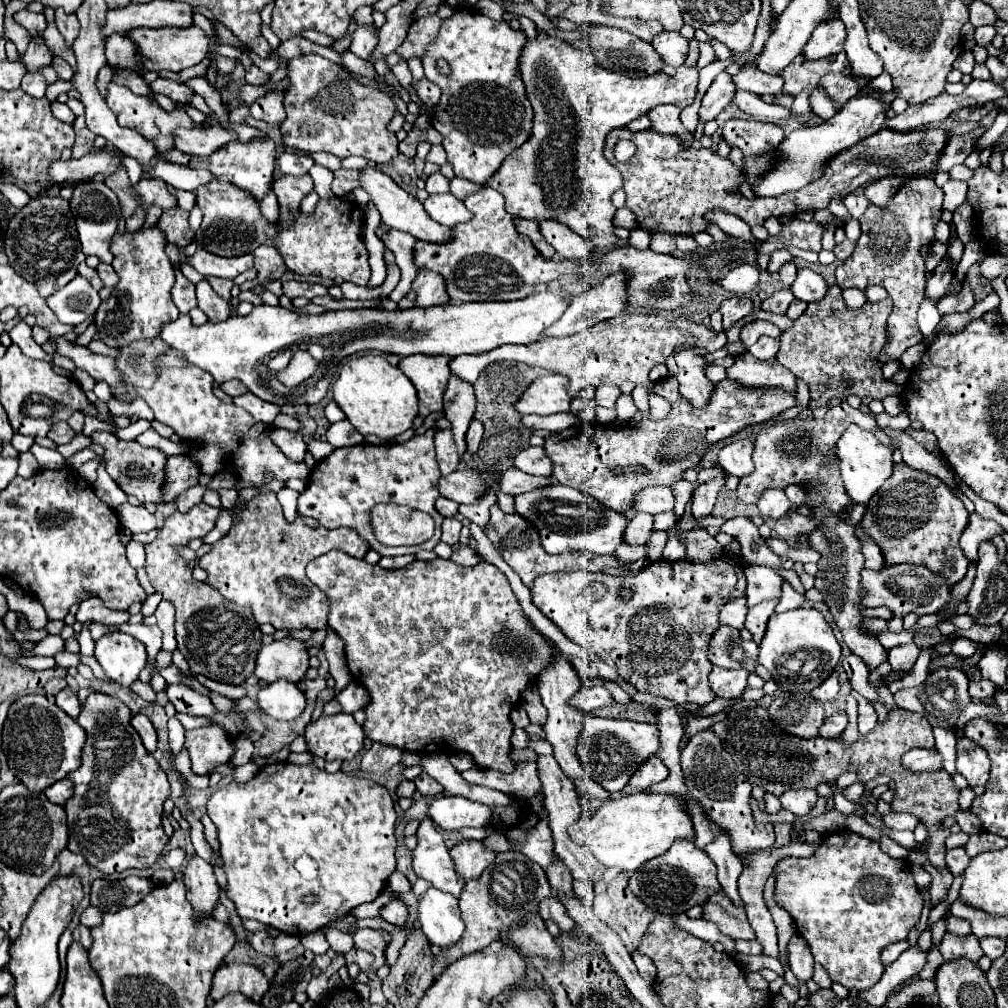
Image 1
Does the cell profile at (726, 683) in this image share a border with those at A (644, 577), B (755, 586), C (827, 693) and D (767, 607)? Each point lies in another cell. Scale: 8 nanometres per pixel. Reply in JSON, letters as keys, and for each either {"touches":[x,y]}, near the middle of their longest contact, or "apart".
{"A":{"touches":[709,682]},"B":"apart","C":"apart","D":"apart"}

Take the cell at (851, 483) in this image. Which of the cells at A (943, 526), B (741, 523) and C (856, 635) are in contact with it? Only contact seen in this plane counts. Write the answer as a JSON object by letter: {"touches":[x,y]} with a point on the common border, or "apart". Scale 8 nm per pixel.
{"A":{"touches":[882,485]},"B":"apart","C":{"touches":[841,475]}}

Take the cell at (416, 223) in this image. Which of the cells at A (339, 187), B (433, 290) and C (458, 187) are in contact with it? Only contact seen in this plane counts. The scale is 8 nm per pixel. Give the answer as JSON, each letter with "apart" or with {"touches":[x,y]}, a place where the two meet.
{"A":{"touches":[358,179]},"B":"apart","C":"apart"}

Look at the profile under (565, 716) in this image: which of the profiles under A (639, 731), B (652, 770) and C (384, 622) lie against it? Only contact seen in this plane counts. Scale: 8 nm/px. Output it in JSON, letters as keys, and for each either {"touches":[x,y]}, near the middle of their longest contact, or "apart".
{"A":{"touches":[581,730]},"B":"apart","C":{"touches":[548,663]}}

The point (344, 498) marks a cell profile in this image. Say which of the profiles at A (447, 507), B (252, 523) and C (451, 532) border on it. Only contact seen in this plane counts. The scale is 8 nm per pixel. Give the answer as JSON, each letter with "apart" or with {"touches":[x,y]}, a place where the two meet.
{"A":{"touches":[436,508]},"B":{"touches":[350,528]},"C":{"touches":[441,529]}}

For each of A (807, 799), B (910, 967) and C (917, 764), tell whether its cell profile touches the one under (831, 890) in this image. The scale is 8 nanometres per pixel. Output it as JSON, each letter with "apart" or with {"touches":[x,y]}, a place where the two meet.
{"A":"apart","B":{"touches":[875,982]},"C":"apart"}

